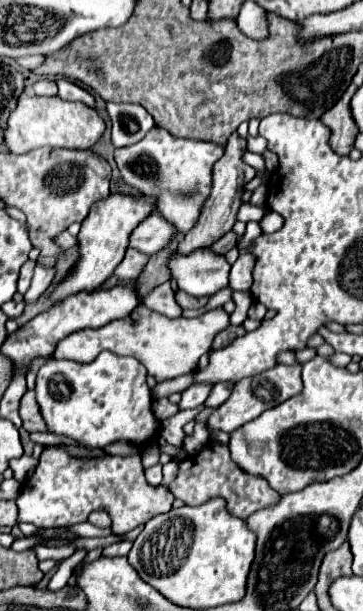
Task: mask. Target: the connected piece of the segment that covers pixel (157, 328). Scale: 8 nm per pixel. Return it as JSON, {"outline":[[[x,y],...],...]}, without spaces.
{"outline":[[[139,306],[133,314],[129,314],[123,320],[109,322],[103,328],[97,330],[79,330],[75,334],[69,334],[63,338],[55,348],[55,358],[67,358],[79,364],[87,364],[97,358],[103,350],[111,350],[119,356],[133,356],[137,358],[145,368],[147,374],[151,374],[157,382],[173,380],[183,374],[193,374],[197,370],[197,362],[203,354],[211,350],[213,338],[229,326],[229,314],[223,308],[215,308],[205,312],[197,318],[175,318],[169,320],[147,306]]]}

